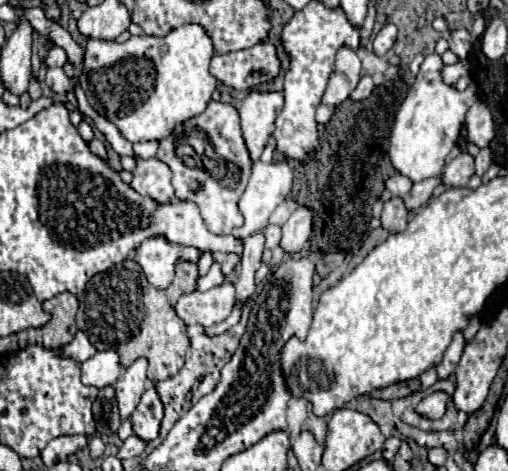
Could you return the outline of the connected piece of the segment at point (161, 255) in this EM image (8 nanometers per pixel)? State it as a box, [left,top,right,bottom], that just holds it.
[134,237,200,289]

